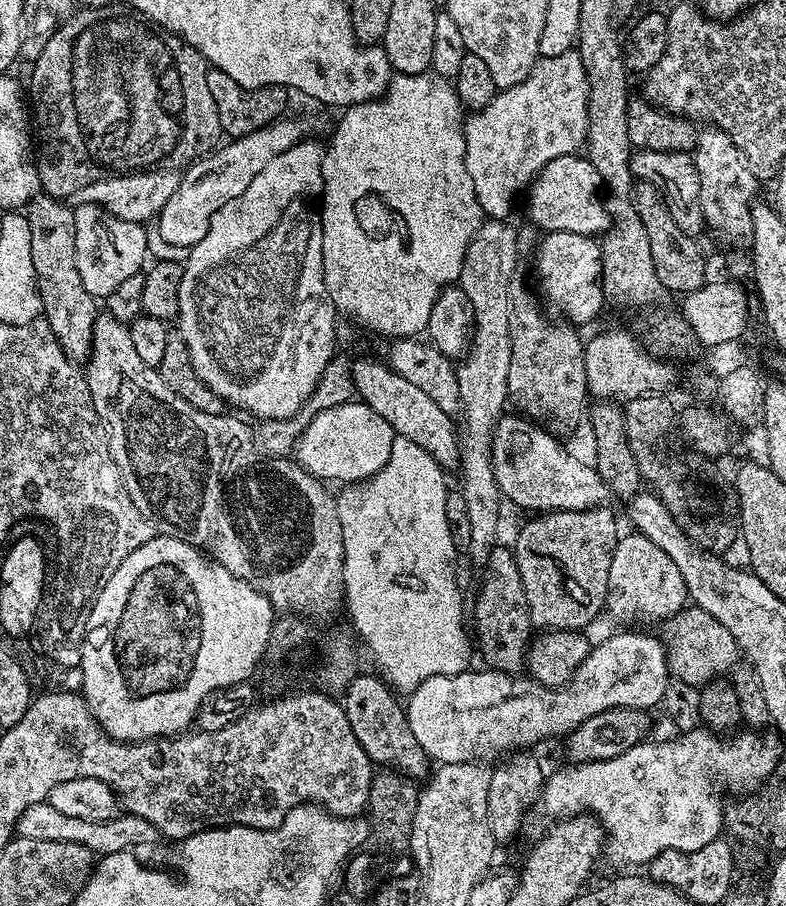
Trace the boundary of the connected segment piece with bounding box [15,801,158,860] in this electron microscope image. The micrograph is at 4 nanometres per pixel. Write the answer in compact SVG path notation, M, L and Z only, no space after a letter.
M47 801L28 806L16 822L15 833L21 839L31 843L72 842L80 844L99 857L123 851L135 851L137 855L146 860L150 859L148 857L154 850L154 842L158 840L158 833L153 824L131 813L118 814L108 820L87 822L84 818L69 817L67 814L59 813Z

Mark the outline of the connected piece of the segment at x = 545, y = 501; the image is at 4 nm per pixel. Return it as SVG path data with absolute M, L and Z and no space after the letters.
M501 415L492 431L492 465L494 478L505 501L529 508L532 514L549 512L581 512L598 508L609 499L606 482L591 463L571 456L550 433L547 427L523 415Z

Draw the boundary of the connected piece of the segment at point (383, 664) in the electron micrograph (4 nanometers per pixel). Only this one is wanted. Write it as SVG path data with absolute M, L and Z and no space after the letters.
M396 436L392 442L392 453L386 462L386 466L375 476L371 477L363 485L364 488L357 494L355 487L348 486L344 493L336 496L336 509L338 510L338 522L342 526L342 546L344 547L344 599L346 601L346 612L352 615L351 627L355 635L362 641L366 647L372 651L372 656L376 659L379 675L397 693L408 694L417 684L421 684L426 678L431 676L453 676L459 672L465 671L468 664L468 640L470 644L470 632L464 629L464 620L466 624L466 604L460 597L460 584L456 581L456 559L458 553L454 548L453 539L450 538L450 526L446 520L446 498L450 491L450 485L444 481L446 476L445 469L440 467L440 463L430 455L422 446L410 442L406 438Z

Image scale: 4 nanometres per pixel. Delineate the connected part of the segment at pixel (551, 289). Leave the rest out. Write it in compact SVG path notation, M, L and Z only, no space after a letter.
M550 232L543 239L540 249L539 244L535 249L535 287L539 295L549 305L552 303L568 324L581 326L590 323L599 314L600 307L606 304L604 288L600 285L602 262L599 243L593 237L569 232Z

